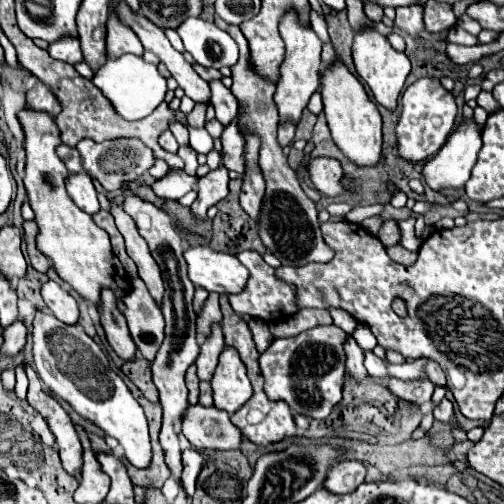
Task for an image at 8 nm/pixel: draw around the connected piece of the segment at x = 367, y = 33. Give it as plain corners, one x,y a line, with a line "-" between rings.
364,30
358,32
354,38
354,46
352,46
352,56
354,56
354,66
356,72
362,76
362,80
370,86
374,98
378,100
378,104
382,104
388,110
396,110
398,104
398,96
402,92
402,86
406,82
406,76
410,74
410,60
406,54
396,52
386,36
374,32
374,30

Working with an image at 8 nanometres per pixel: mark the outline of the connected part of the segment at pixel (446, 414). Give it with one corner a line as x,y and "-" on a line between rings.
442,398
442,402
432,410
432,414
434,414
434,418
436,420
440,420
440,422
448,422
450,420
450,416
452,416
452,402
448,400
448,398

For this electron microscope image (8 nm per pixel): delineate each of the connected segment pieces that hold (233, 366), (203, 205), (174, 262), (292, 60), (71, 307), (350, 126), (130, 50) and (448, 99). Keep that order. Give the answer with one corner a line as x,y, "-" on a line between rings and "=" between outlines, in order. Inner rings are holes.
226,346
226,350
220,354
212,378
212,390
214,390
214,406
226,410
228,414
234,414
252,396
246,366
244,362
240,362
240,354
236,354
232,346
=
218,166
216,170
210,170
206,176
198,178
198,198
190,206
194,214
206,216
206,210
212,204
218,204
228,194
228,170
226,166
=
126,182
122,186
122,210
132,216
132,220
136,222
136,228
140,232
140,236
146,240
146,244
150,246
150,252
154,256
154,260
158,262
160,270
162,270
162,280
166,286
166,294
164,294
164,302
162,302
162,314
166,320
166,338
152,362
152,380
160,392
160,404
164,410
162,416
162,430
160,430
160,446
164,450
164,460
168,470
172,472
172,476
176,478
178,486
180,486
180,470
182,470
182,452
180,452
180,440
178,440
178,432
174,428
176,422
182,422
184,410
188,408
188,390
184,384
184,374
188,370
188,366
198,358
200,354
200,346
196,342
196,314
192,310
192,294
194,294
194,284
188,280
186,276
186,262
182,256
182,240
176,234
170,216
166,214
166,210
158,208
152,202
146,202
142,198
136,196
134,192
136,182
=
288,12
282,18
280,36
282,36
284,44
286,44
286,56
284,56
282,64
280,64
280,78
276,82
274,102
276,102
278,114
280,114
280,124
286,124
288,120
292,124
298,124
300,116
302,116
302,110
306,108
310,96
318,90
318,84
320,84
318,74
320,74
320,50
322,50
322,44
320,44
318,36
314,34
312,28
304,28
298,22
296,12
-
294,46
298,46
298,50
=
48,280
42,284
40,292
42,292
46,306
52,310
52,314
58,320
66,324
74,324
78,320
78,302
66,288
56,284
54,280
=
334,62
332,68
322,72
322,102
324,114
332,132
336,146
344,152
344,156
356,166
376,166
382,158
382,118
374,102
370,102
364,86
356,76
348,72
342,62
=
110,14
108,18
108,34
106,34
106,54
108,58
120,58
124,54
134,54
134,56
142,56
144,48
138,40
138,36
124,26
116,14
=
428,76
418,78
402,94
402,116
396,126
400,156
410,162
422,162
434,156
446,142
456,122
456,114
458,114
458,106
454,102
454,96
440,84
438,78
428,78

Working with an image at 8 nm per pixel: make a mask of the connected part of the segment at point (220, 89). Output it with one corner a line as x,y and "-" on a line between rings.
220,80
210,82
210,92
212,92
212,102
210,104
216,108
216,118
226,126
232,118
238,116
236,96

